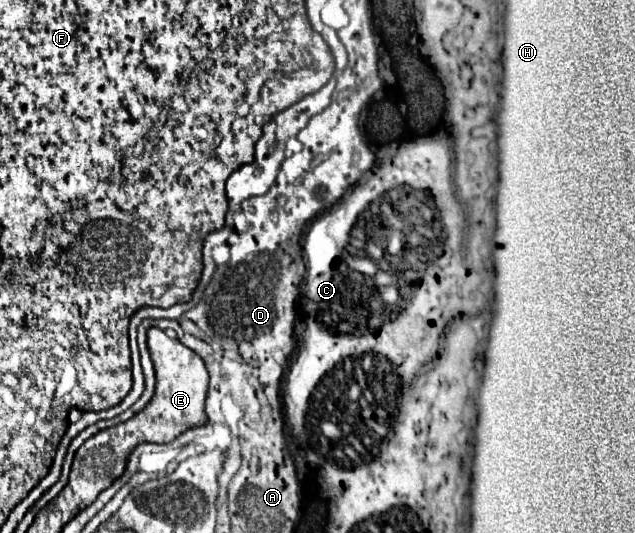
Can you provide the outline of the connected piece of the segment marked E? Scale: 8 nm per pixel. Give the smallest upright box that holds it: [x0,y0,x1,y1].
[59,326,209,516]

